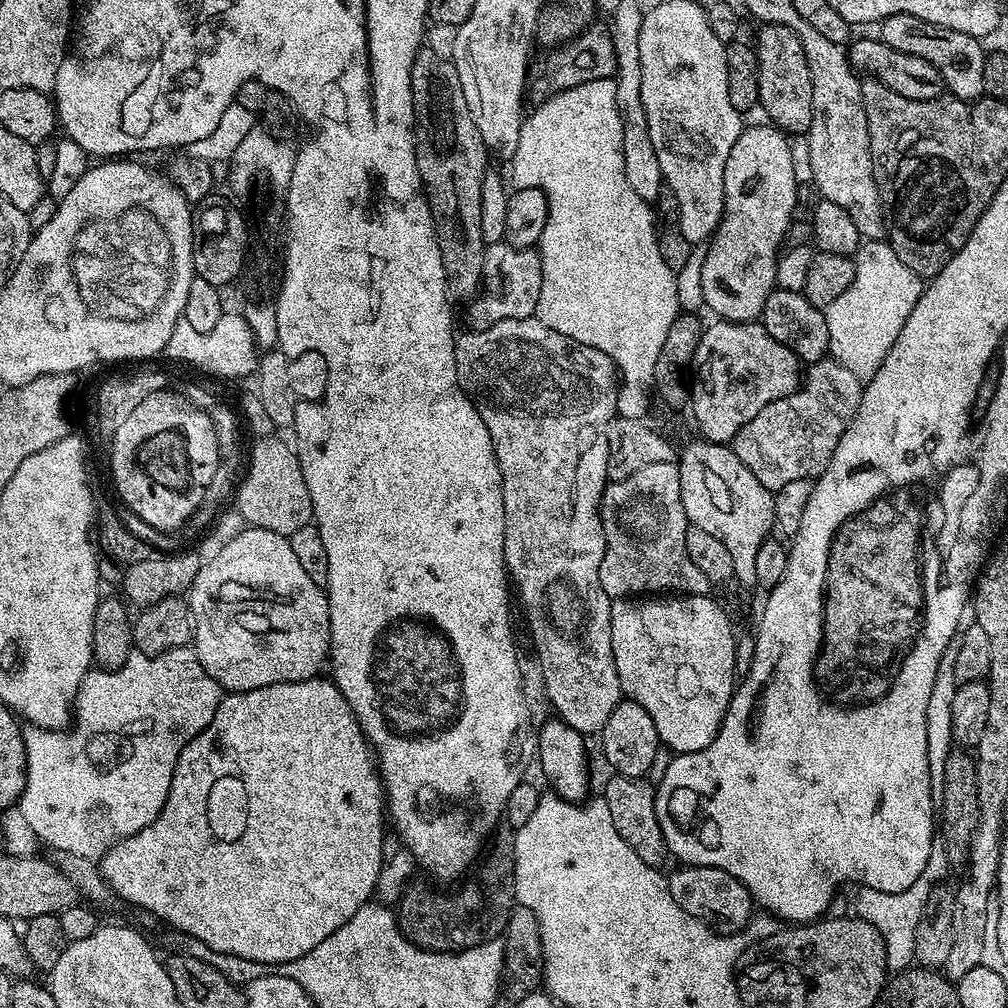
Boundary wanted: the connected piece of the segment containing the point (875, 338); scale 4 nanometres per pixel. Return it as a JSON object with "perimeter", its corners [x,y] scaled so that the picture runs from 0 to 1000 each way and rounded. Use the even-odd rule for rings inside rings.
{"perimeter":[[[880,237],[857,238],[847,251],[849,268],[847,270],[847,280],[843,280],[840,286],[823,304],[816,307],[819,315],[819,327],[823,327],[823,343],[821,348],[824,356],[835,359],[843,371],[847,371],[855,379],[860,379],[867,371],[871,371],[871,363],[883,351],[883,343],[887,343],[887,335],[899,323],[899,315],[903,315],[903,308],[911,304],[911,296],[917,291],[918,283],[915,275],[907,272],[891,252],[887,252],[884,242]]]}

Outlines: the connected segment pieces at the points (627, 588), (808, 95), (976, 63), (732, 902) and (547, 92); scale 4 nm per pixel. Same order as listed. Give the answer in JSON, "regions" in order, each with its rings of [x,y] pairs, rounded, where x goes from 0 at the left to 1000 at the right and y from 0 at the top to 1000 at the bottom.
{"regions":[[[[649,458],[649,462],[637,462],[637,466],[621,474],[600,480],[599,493],[595,495],[595,517],[601,530],[601,550],[597,554],[595,576],[597,585],[601,585],[603,591],[631,593],[636,589],[703,590],[704,578],[700,569],[688,562],[681,548],[684,519],[677,502],[675,466],[670,459]]],[[[754,24],[752,30],[748,47],[754,74],[753,106],[758,106],[761,118],[779,132],[801,132],[806,120],[806,82],[796,42],[788,30],[775,24]]],[[[887,14],[874,20],[871,31],[872,39],[887,50],[895,50],[895,54],[911,54],[911,58],[919,58],[919,62],[926,63],[933,71],[936,86],[949,99],[963,101],[976,95],[974,65],[978,48],[972,45],[975,43],[969,37],[919,22],[915,18],[907,18],[907,14]]],[[[685,857],[672,862],[672,865],[662,866],[663,878],[665,887],[669,887],[669,895],[673,895],[673,899],[677,899],[681,907],[719,927],[742,920],[742,914],[748,905],[748,894],[736,874],[725,869],[718,861]]],[[[584,25],[574,36],[560,45],[545,49],[538,58],[527,64],[522,91],[527,102],[539,102],[562,88],[568,88],[580,81],[606,79],[611,73],[611,58],[607,54],[607,33],[599,25]]]]}

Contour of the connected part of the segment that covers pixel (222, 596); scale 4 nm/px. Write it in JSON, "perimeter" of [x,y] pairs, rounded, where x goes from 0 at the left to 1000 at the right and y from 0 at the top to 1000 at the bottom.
{"perimeter":[[[249,522],[239,523],[235,532],[230,532],[210,553],[203,555],[198,561],[195,571],[190,575],[190,582],[185,588],[187,606],[190,608],[190,635],[196,657],[200,657],[200,665],[216,677],[223,688],[243,687],[256,685],[260,681],[279,679],[280,677],[296,677],[297,675],[313,673],[318,670],[317,662],[322,662],[327,651],[327,601],[325,600],[324,586],[315,578],[307,573],[292,546],[288,542],[286,533],[272,530],[272,526],[260,526]]]}

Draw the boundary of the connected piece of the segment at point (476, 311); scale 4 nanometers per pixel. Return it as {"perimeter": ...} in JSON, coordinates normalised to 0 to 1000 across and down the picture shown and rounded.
{"perimeter":[[[503,240],[485,242],[480,247],[478,272],[478,285],[471,297],[463,303],[465,326],[475,327],[499,317],[531,314],[534,292],[538,292],[538,260],[532,246],[511,246]]]}

